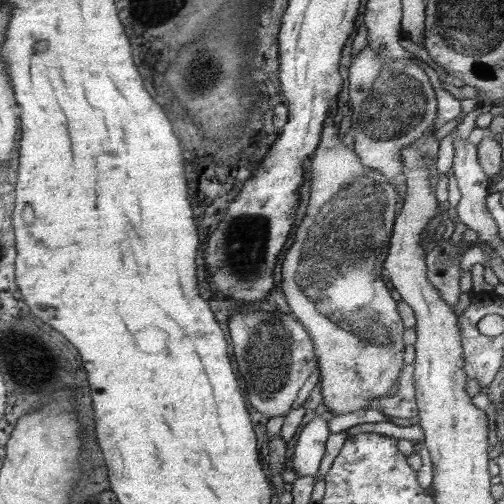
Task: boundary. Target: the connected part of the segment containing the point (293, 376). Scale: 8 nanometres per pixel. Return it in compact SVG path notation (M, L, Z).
M259 307L235 308L229 320L229 332L233 334L233 348L239 363L239 372L247 383L248 401L261 414L281 416L292 410L299 398L301 388L313 374L313 368L320 366L313 337L293 312L285 314L281 310L263 312Z

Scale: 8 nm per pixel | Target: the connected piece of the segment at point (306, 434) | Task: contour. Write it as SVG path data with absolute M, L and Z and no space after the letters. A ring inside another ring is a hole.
M321 417L313 418L303 427L294 444L292 460L296 475L317 476L330 436L329 424Z

